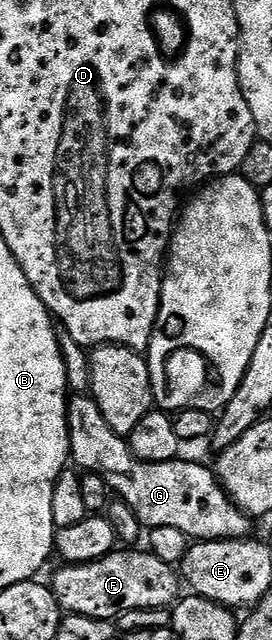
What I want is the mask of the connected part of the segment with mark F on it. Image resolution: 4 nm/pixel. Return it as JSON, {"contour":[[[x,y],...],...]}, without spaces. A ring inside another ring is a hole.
{"contour":[[[117,550],[94,562],[60,566],[50,579],[50,587],[61,609],[74,616],[112,622],[139,608],[150,610],[175,604],[182,592],[179,571],[150,550],[136,551],[140,550]]]}

